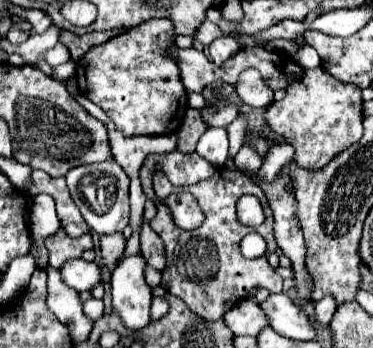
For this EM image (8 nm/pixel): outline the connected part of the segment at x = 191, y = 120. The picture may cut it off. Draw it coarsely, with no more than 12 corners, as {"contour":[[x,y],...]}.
{"contour":[[199,109],[185,115],[177,149],[195,151],[195,145],[207,125]]}

